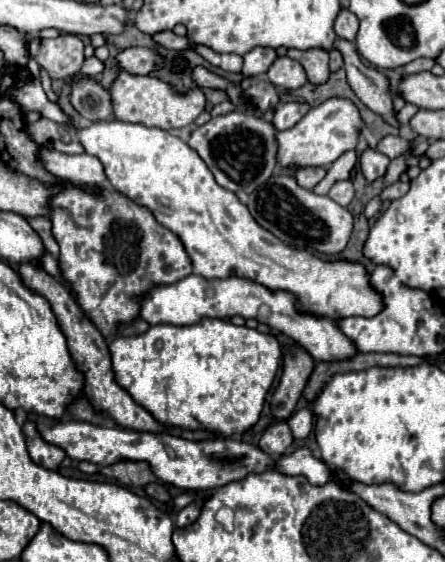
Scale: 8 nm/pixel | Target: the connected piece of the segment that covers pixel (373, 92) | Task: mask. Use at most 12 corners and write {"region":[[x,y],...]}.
{"region":[[338,38],[348,84],[386,122],[392,112],[388,78],[366,68],[354,42]]}

